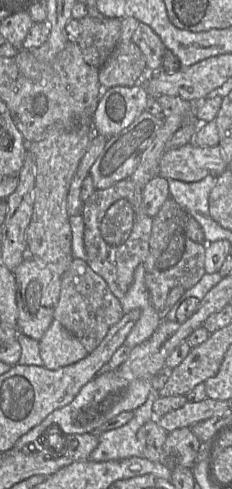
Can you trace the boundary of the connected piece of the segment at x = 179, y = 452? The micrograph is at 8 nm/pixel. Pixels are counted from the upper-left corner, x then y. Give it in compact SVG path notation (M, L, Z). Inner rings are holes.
M189 427L168 432L158 462L170 471L177 467L186 467L192 470L197 461L200 444L201 442Z

